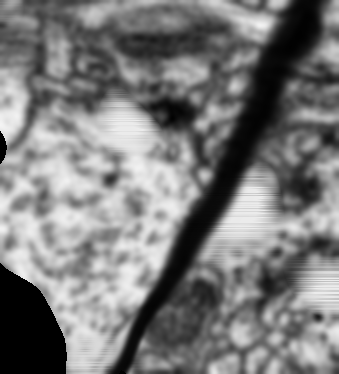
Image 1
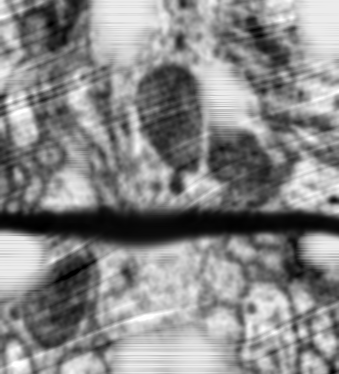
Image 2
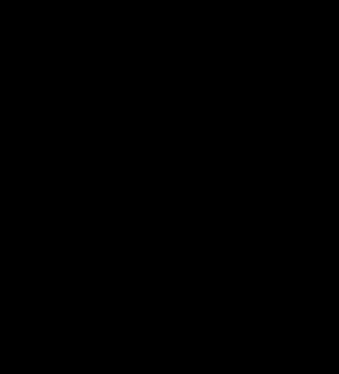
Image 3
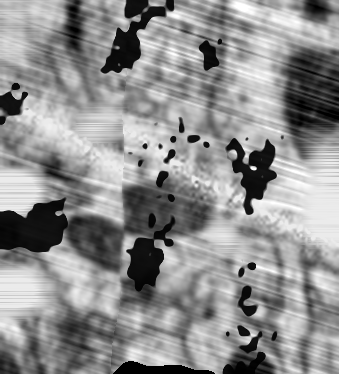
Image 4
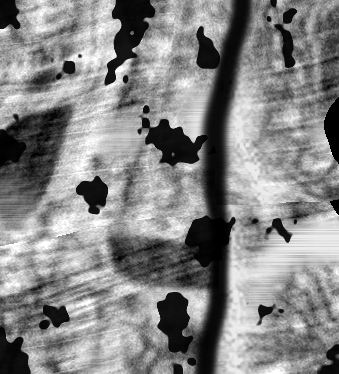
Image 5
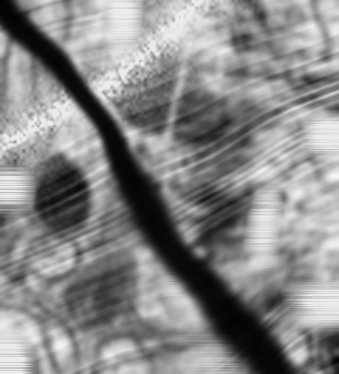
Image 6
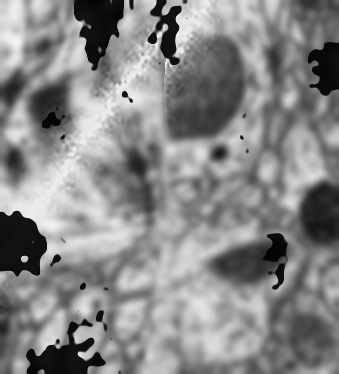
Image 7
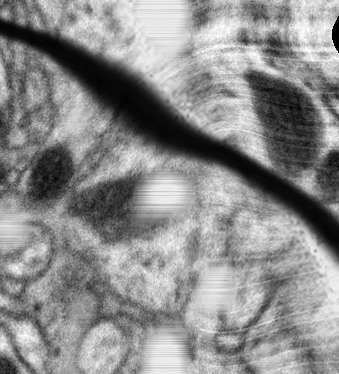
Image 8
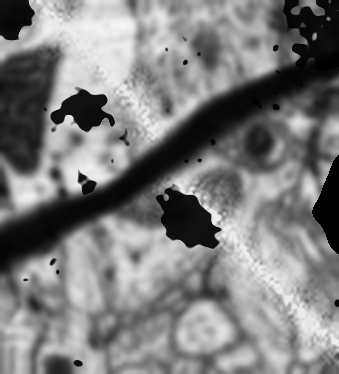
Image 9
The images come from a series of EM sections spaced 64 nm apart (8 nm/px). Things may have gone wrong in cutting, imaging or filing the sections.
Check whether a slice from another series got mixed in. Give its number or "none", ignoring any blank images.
1

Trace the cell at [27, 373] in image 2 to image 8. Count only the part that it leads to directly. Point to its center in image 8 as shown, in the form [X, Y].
[28, 338]

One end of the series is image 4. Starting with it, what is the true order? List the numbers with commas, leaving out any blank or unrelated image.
4, 5, 9, 8, 7, 6, 2

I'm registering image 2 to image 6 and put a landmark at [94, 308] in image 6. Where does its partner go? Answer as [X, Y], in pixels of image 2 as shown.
[53, 318]

